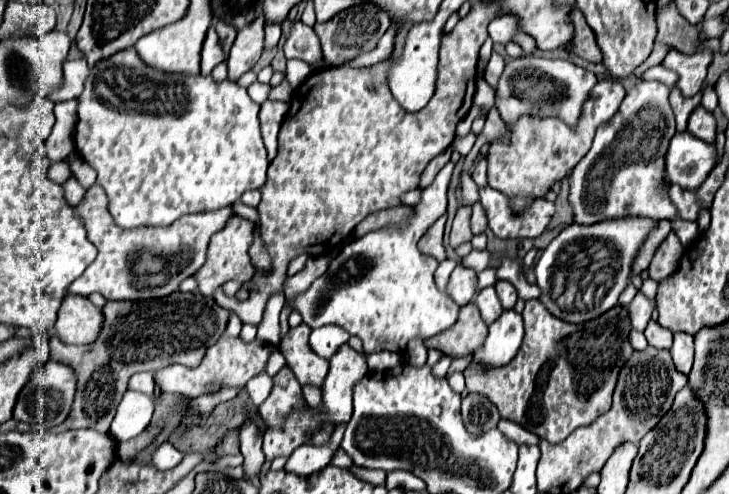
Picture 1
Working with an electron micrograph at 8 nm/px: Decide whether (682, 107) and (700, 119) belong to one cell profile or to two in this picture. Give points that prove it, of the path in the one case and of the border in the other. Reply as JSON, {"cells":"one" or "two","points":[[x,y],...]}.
{"cells":"two","points":[[687,131],[687,123],[690,114],[692,114],[692,112],[698,106],[701,106]]}

